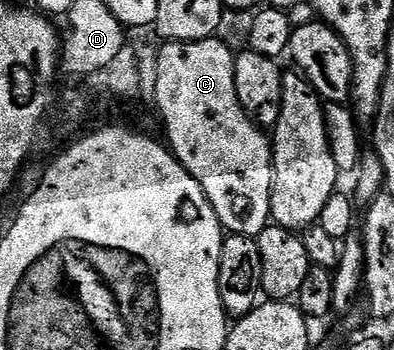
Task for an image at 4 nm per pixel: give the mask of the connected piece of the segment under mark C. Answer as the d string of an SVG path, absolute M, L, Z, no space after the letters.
M216 38L211 40L200 40L194 44L175 44L165 42L160 45L161 53L156 53L156 70L158 78L155 81L155 106L161 111L161 120L165 123L165 132L169 135L167 139L168 147L171 149L174 158L184 166L191 174L191 178L195 178L195 182L199 182L199 186L203 190L203 194L207 194L207 202L211 202L211 206L215 210L215 214L219 218L222 229L226 233L235 236L256 236L271 223L271 194L273 193L273 145L270 137L267 135L266 129L257 124L243 110L243 106L237 97L235 90L235 70L233 69L233 61L235 59L234 49L229 48L222 40Z

